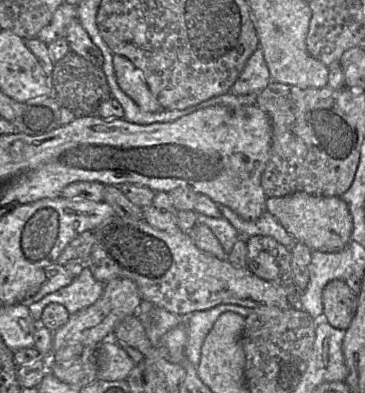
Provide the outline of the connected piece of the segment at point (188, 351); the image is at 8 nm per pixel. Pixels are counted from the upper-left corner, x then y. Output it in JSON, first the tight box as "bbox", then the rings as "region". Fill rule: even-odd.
{"bbox":[181,304,251,367],"region":[[[220,304],[211,309],[192,312],[181,323],[184,324],[188,336],[185,346],[185,356],[195,367],[200,361],[201,347],[204,339],[217,318],[227,311],[235,312],[246,318],[251,310],[235,304]]]}

